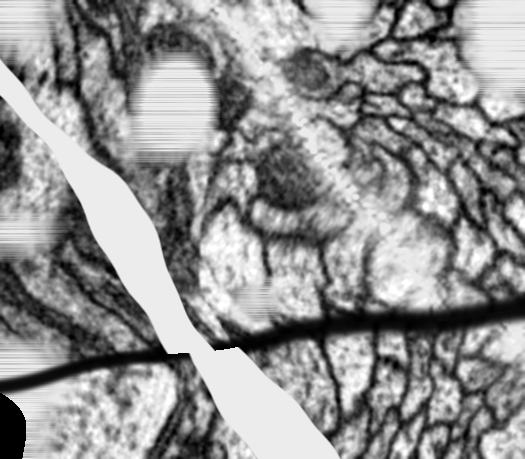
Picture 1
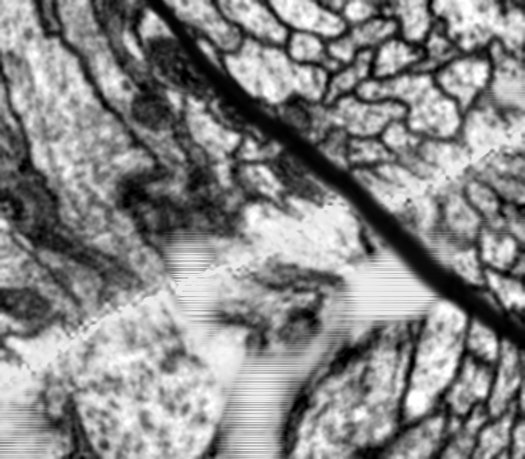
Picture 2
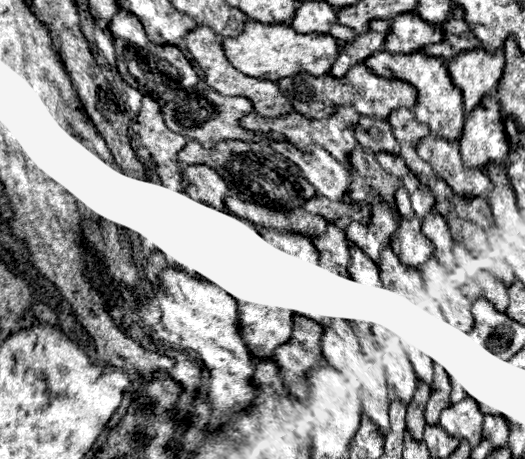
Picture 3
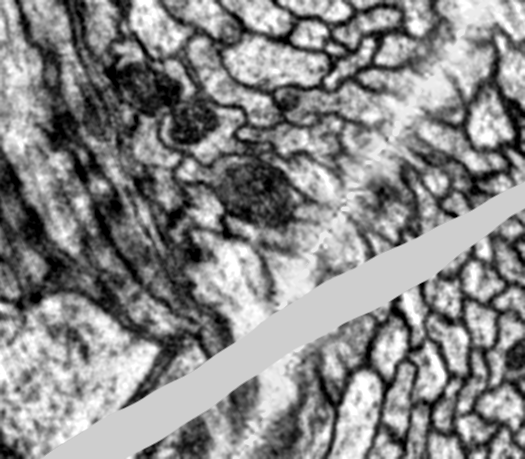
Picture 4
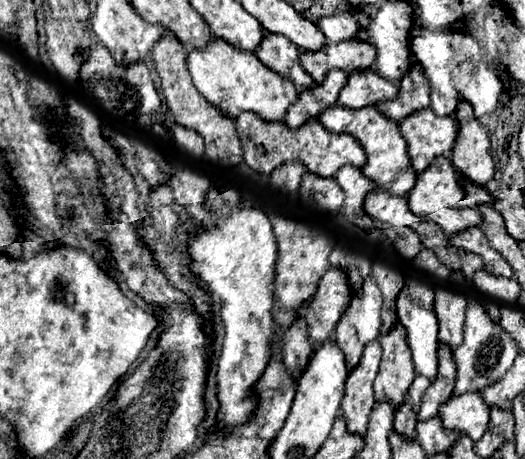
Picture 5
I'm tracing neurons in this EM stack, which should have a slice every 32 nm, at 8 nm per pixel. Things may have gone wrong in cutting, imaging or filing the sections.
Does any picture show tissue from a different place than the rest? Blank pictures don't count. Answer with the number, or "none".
none

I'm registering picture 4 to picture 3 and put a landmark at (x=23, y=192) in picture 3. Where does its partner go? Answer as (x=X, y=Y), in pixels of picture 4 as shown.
(x=19, y=160)

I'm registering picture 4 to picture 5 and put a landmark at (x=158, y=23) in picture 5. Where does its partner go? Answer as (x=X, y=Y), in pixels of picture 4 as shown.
(x=190, y=24)

